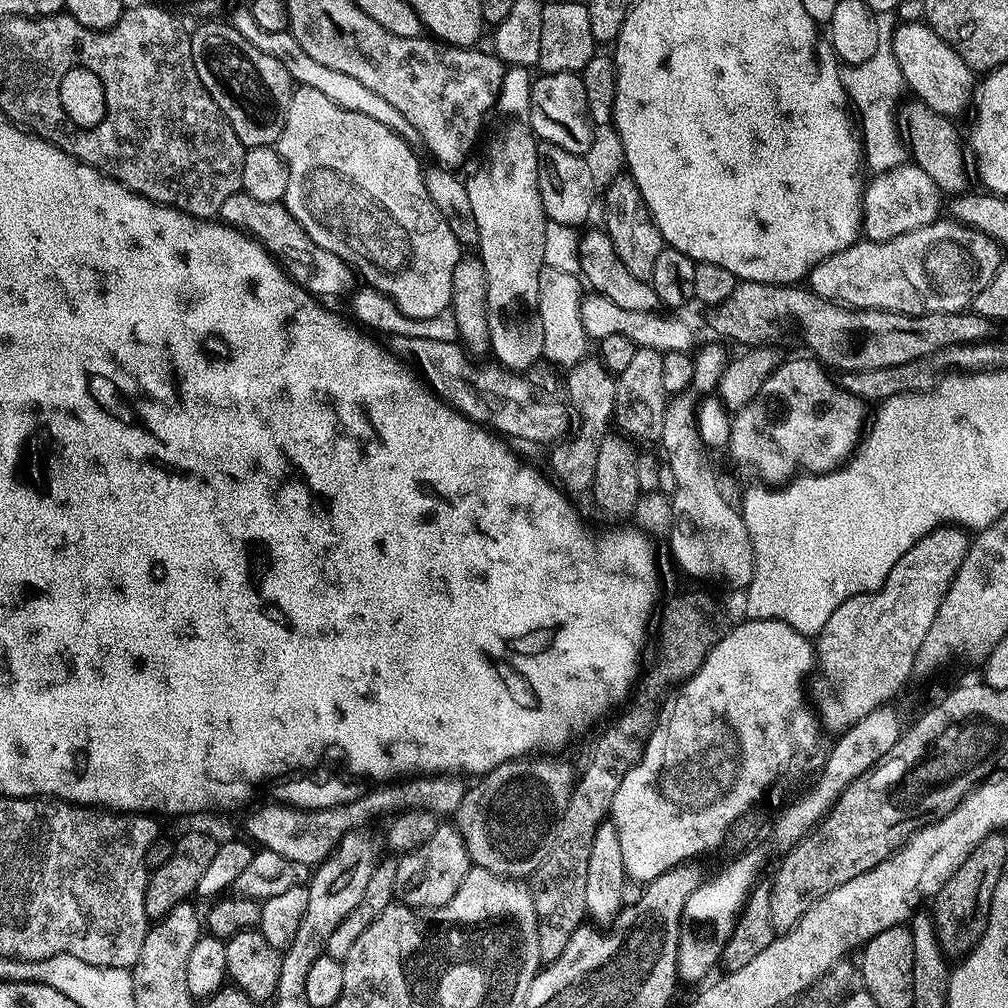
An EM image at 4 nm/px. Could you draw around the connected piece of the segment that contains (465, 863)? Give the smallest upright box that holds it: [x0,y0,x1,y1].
[396,823,473,908]

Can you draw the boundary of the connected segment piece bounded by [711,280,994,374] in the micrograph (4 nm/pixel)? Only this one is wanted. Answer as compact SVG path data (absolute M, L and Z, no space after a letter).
M753 280L737 283L734 294L722 304L711 309L712 328L720 336L744 344L748 348L780 346L788 335L800 335L800 340L809 348L811 355L829 369L837 368L837 373L857 372L858 370L878 370L886 366L898 366L906 362L921 360L959 344L978 344L989 339L994 328L993 321L985 316L977 316L975 311L962 312L925 312L907 316L901 312L883 312L873 308L849 308L833 304L826 298L818 298L804 286L786 284L759 284Z

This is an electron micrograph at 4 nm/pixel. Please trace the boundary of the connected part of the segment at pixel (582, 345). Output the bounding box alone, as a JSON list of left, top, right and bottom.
[538,267,590,370]

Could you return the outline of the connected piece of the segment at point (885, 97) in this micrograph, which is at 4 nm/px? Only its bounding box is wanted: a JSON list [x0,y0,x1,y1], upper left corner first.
[842,50,906,174]

